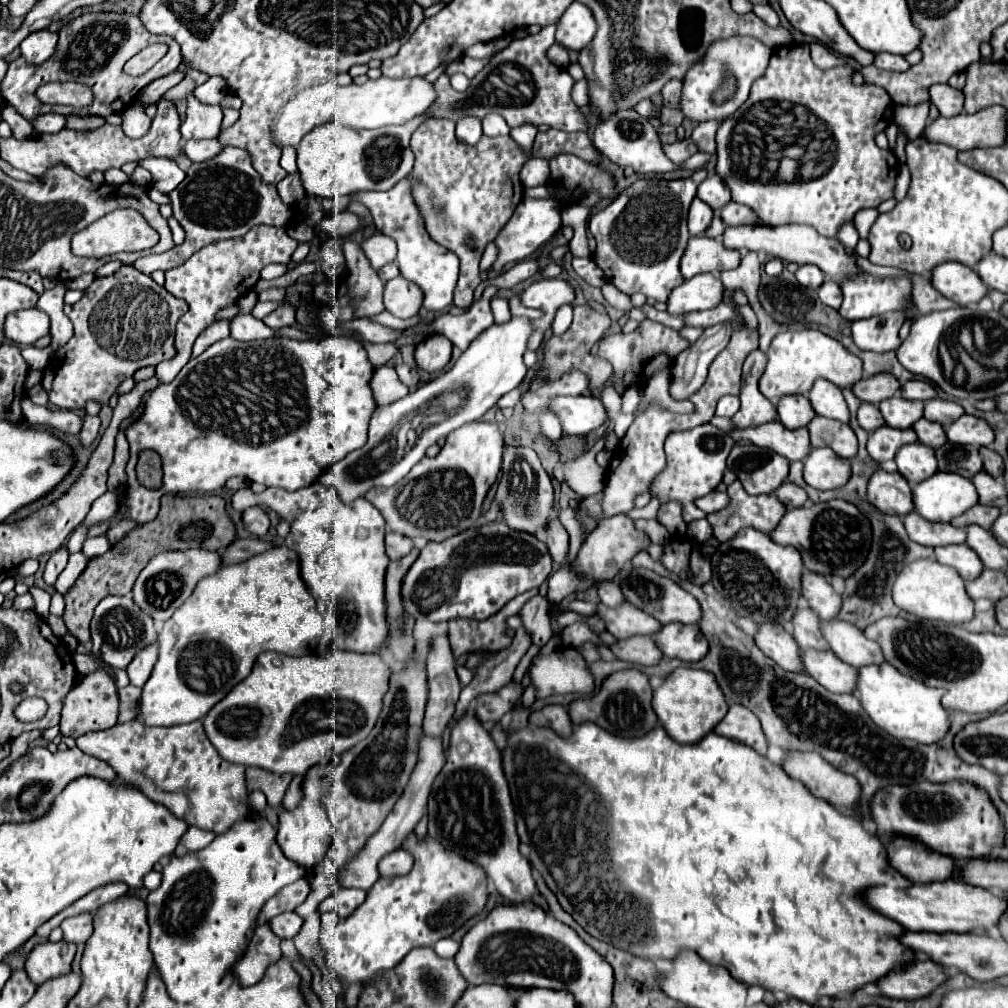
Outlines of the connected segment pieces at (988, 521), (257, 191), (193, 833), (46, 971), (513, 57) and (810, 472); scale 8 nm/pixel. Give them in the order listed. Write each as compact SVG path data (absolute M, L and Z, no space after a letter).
M974 504L970 510L966 510L964 514L956 516L950 524L958 526L958 528L964 528L966 524L978 524L982 528L990 528L994 524L994 520L998 518L1000 510L994 508L994 506L984 506L984 504Z
M224 146L224 150L212 160L190 166L184 182L178 184L178 188L174 188L174 192L170 192L168 196L172 202L174 218L184 228L186 238L180 246L174 246L168 252L138 258L134 262L134 268L144 274L176 268L206 244L222 238L242 236L256 224L288 226L296 218L296 212L282 204L276 188L268 188L266 184L262 184L246 152L232 146Z
M190 826L188 830L186 830L186 834L182 836L182 844L184 844L184 848L186 850L202 850L202 848L206 848L212 840L214 840L214 832L212 830L202 830L202 828L196 828L196 826Z
M66 942L38 944L26 958L24 964L26 974L34 984L42 984L50 978L68 974L74 954L76 954L74 944L66 944Z
M544 26L538 34L530 34L524 40L514 40L510 46L500 50L490 58L490 62L472 78L466 92L456 92L450 86L448 76L440 76L434 82L436 100L426 108L428 120L446 118L452 122L458 122L466 116L482 116L486 114L500 114L510 128L524 126L524 124L546 124L550 128L566 130L566 132L588 132L590 118L580 112L580 108L574 104L570 92L574 86L574 78L566 72L566 68L554 66L546 52L556 42L554 38L556 26Z
M812 448L804 460L804 480L818 490L834 490L850 478L850 462L830 448Z

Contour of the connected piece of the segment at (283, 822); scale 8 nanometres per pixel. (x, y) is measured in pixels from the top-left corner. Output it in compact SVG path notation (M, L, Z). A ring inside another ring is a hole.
M302 800L294 810L280 814L276 840L282 848L282 852L292 862L296 862L300 868L304 868L308 872L310 868L320 864L322 858L326 856L332 832L334 832L334 828L330 828L330 820L326 820L326 810L322 808L322 804L312 802L312 800Z

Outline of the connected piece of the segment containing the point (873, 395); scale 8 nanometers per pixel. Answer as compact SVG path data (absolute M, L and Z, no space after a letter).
M876 374L876 376L858 380L850 390L862 402L880 404L880 400L894 396L898 392L898 388L900 388L900 382L892 374Z

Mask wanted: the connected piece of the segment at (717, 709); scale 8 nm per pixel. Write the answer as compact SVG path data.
M680 666L668 678L654 690L652 696L652 710L658 716L658 722L662 728L666 728L668 736L682 742L682 744L694 744L702 736L706 736L722 716L726 716L726 700L722 696L722 690L718 688L714 674L698 668L686 668Z

